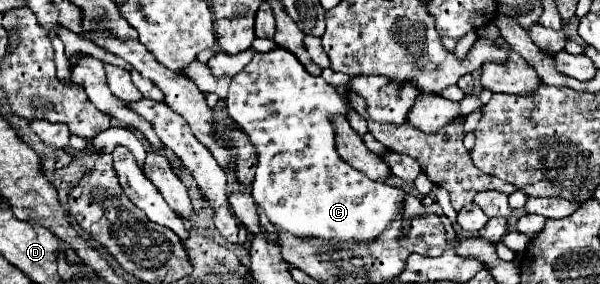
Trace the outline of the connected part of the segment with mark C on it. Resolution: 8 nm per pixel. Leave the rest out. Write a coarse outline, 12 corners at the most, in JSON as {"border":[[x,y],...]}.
{"border":[[288,50],[232,76],[252,196],[300,238],[374,240],[402,188],[334,146],[348,104]]}

